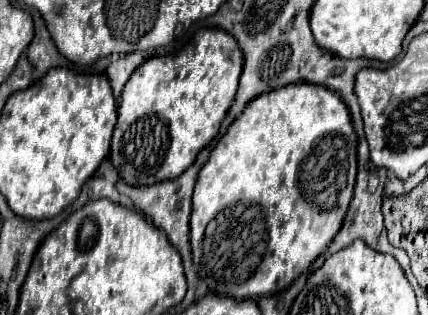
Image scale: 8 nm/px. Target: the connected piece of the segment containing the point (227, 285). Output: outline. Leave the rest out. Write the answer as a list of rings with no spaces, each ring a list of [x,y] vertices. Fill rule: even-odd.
[[[292,83],[252,99],[212,149],[194,187],[190,243],[194,269],[208,289],[232,299],[258,299],[288,289],[342,227],[354,195],[356,147],[350,111],[326,87]]]

